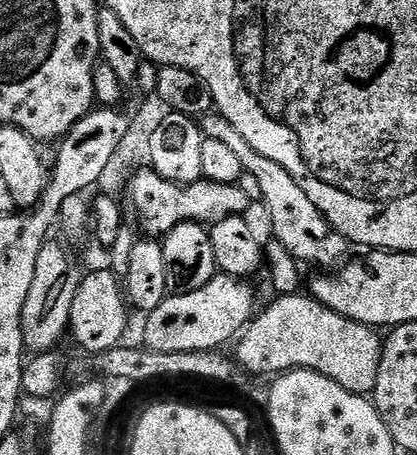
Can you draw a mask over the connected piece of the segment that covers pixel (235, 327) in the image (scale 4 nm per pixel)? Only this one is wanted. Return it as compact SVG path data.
M219 273L194 293L169 295L158 308L146 314L144 346L163 353L213 351L230 343L256 314L255 291L248 280Z

